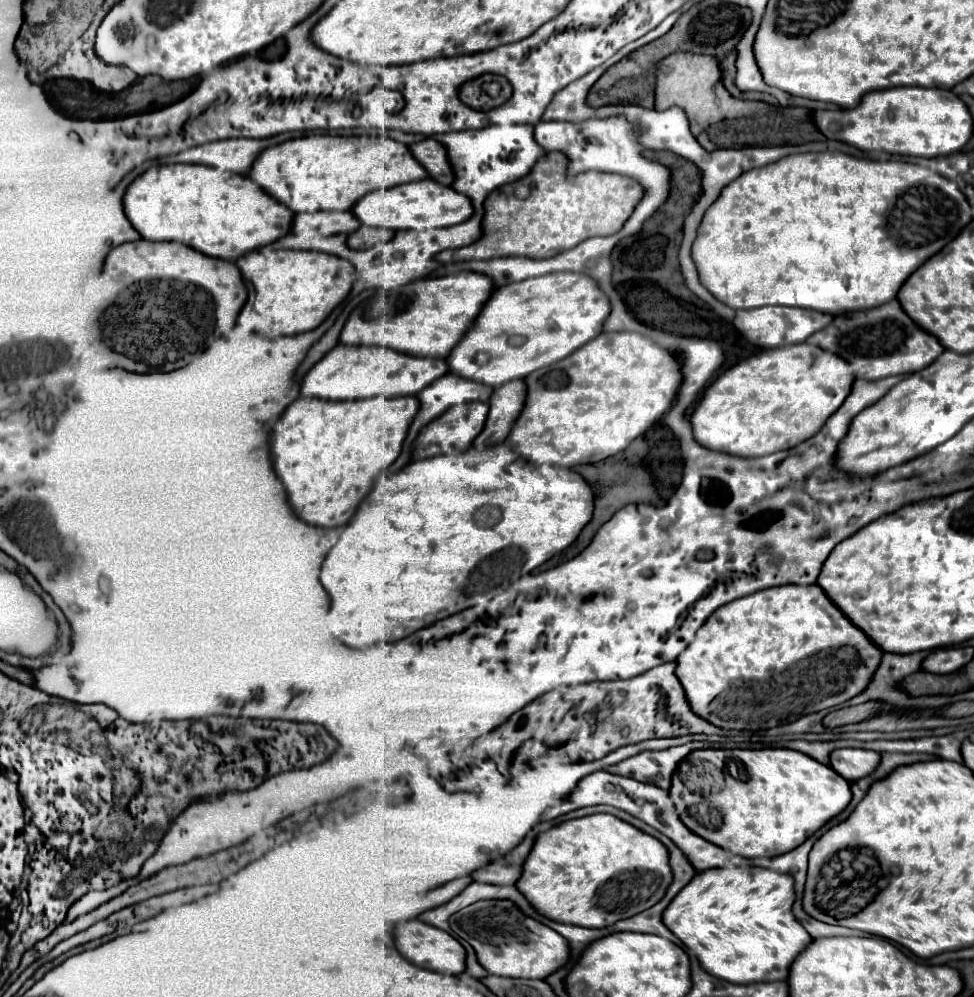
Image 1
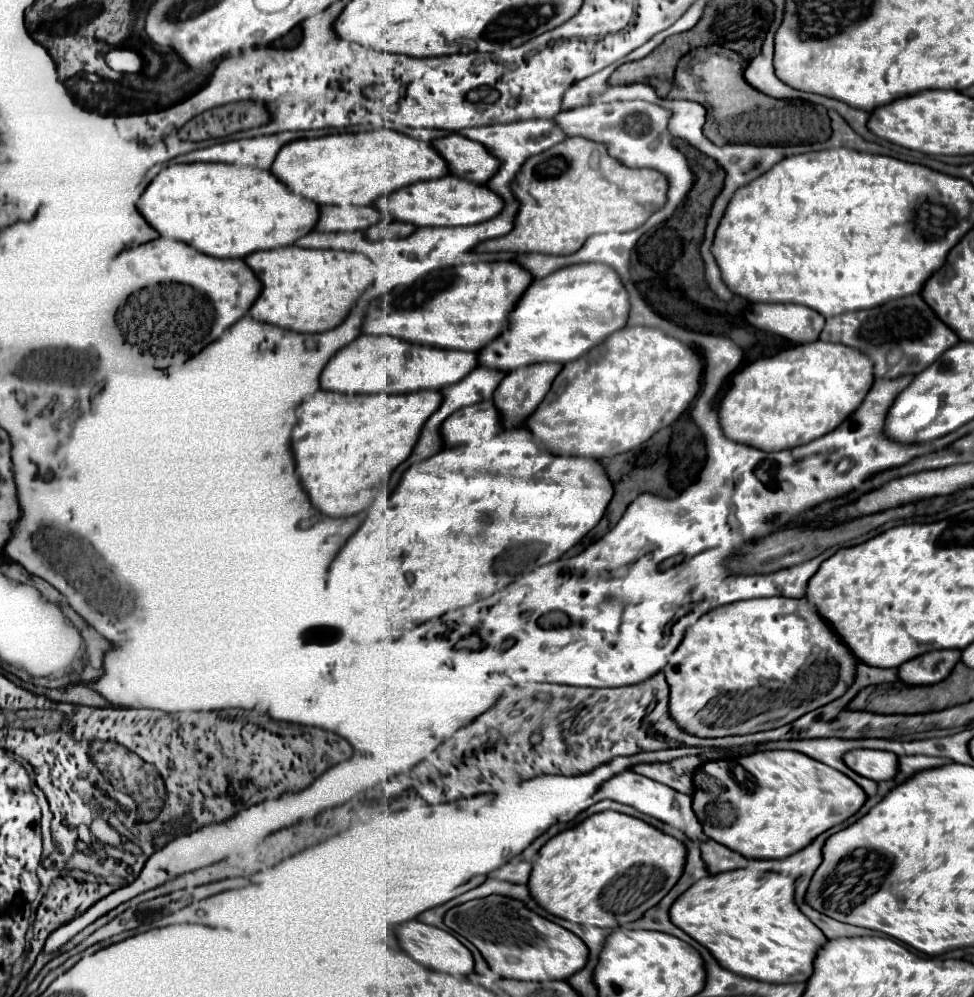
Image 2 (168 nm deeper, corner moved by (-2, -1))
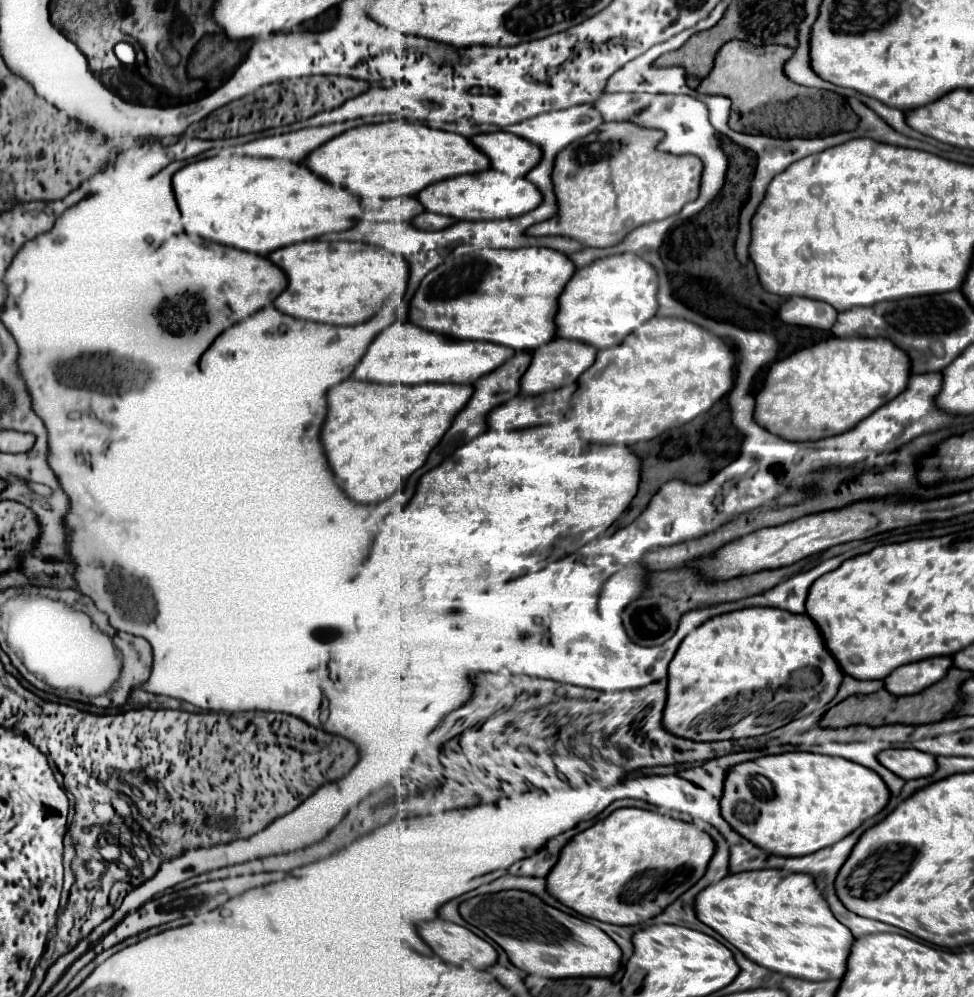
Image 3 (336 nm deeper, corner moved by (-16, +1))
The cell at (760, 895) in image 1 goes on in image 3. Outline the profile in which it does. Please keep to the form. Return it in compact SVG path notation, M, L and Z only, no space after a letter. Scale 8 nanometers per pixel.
M782 870L730 874L728 878L704 888L696 896L696 914L742 954L748 954L748 958L768 966L770 970L812 980L840 980L846 974L846 960L854 936L834 918L828 902L822 898L810 874L788 874Z

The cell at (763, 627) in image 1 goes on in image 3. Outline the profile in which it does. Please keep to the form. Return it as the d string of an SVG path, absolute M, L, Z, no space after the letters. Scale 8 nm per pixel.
M776 608L728 612L710 618L680 642L668 666L668 696L662 724L674 736L694 742L762 736L826 706L836 696L842 678L844 674L840 674L836 660L822 646L816 624L806 614L798 616Z

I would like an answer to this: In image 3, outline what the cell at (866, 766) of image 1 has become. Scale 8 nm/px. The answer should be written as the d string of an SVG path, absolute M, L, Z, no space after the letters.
M884 750L878 754L878 760L892 770L896 776L904 778L904 780L912 780L912 778L924 778L924 776L932 776L938 768L936 758L928 752L920 752L920 750Z

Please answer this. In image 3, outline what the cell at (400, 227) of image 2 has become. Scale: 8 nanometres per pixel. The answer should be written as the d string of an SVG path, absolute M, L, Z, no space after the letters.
M424 212L420 216L416 216L412 220L412 224L420 230L444 230L448 226L452 226L456 220L450 216L442 216L442 214L434 214L434 212Z

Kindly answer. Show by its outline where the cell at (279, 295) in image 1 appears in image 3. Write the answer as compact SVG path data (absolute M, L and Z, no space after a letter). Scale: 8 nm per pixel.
M310 240L298 242L268 254L276 266L280 266L288 274L288 286L280 298L276 298L274 306L294 318L324 322L324 324L362 324L370 320L388 300L388 296L404 286L404 294L408 288L408 262L402 256L390 254L380 246L370 246L366 242L324 242L324 240Z

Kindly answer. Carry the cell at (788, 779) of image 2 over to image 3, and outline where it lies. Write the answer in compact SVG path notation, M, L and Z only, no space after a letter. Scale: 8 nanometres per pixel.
M788 752L778 756L762 756L756 762L734 766L724 782L720 808L722 818L752 844L780 856L806 856L846 838L846 834L854 832L864 820L882 812L888 804L888 798L890 790L884 780L866 766L836 756Z

